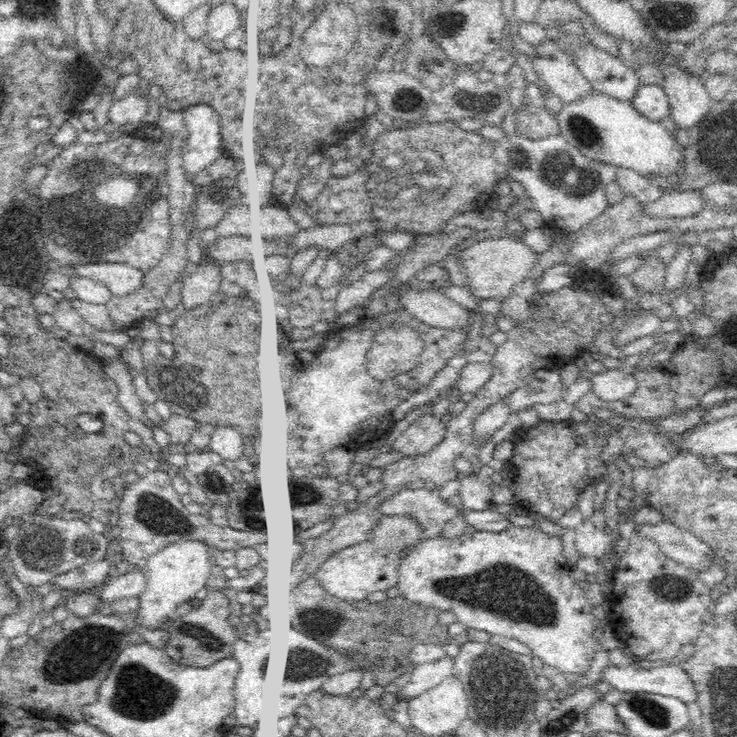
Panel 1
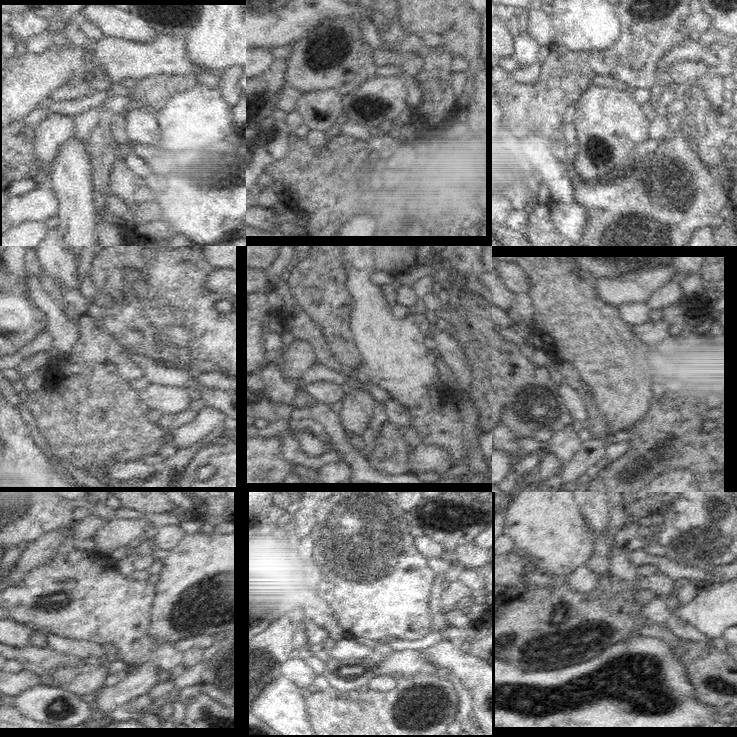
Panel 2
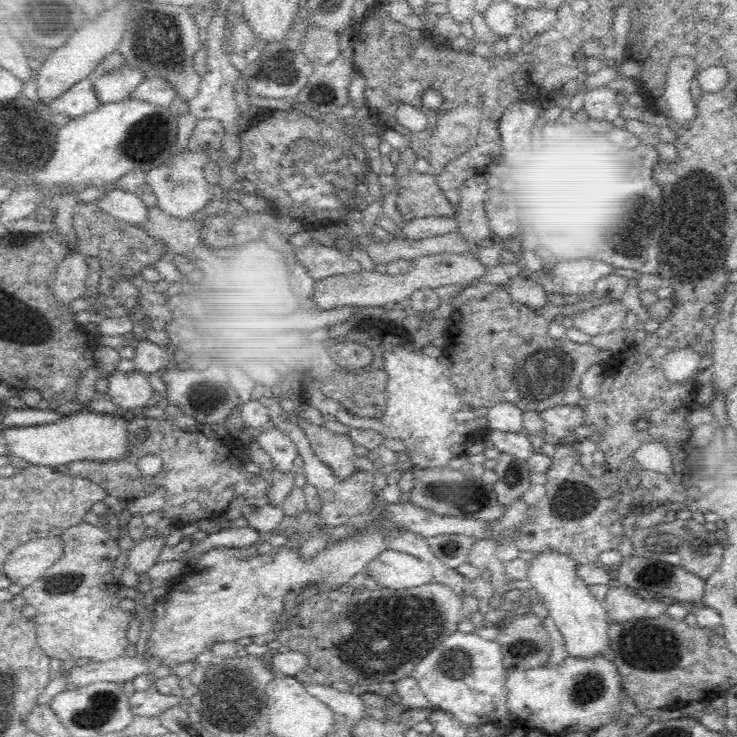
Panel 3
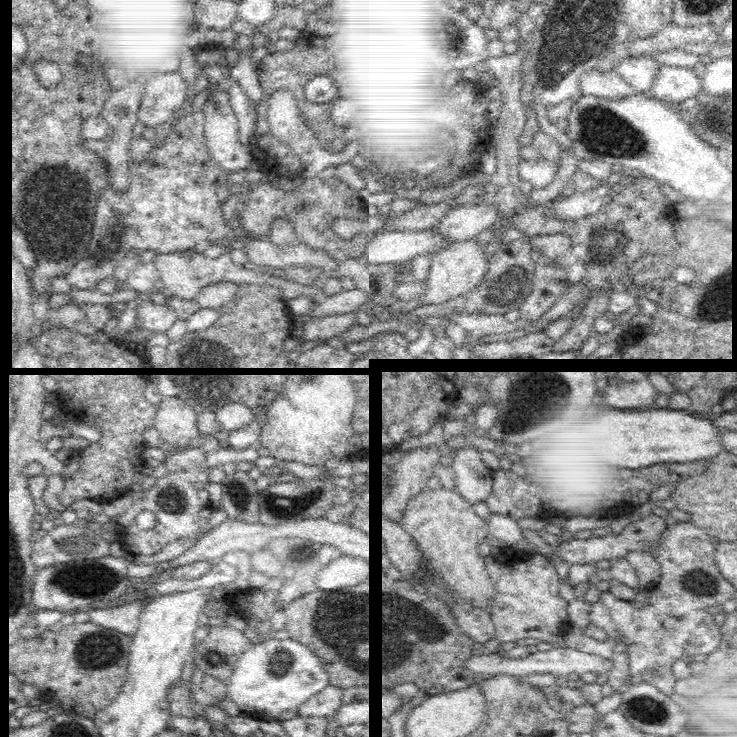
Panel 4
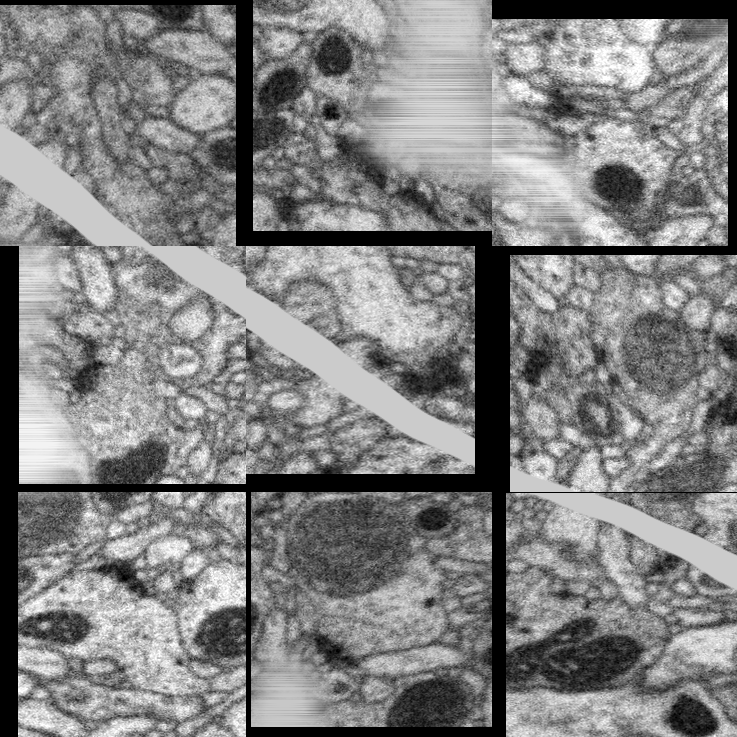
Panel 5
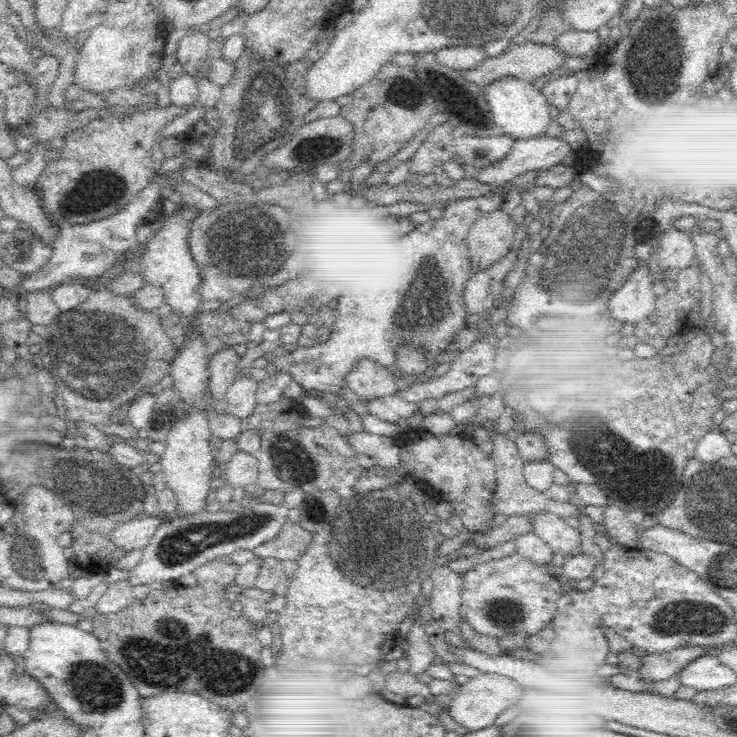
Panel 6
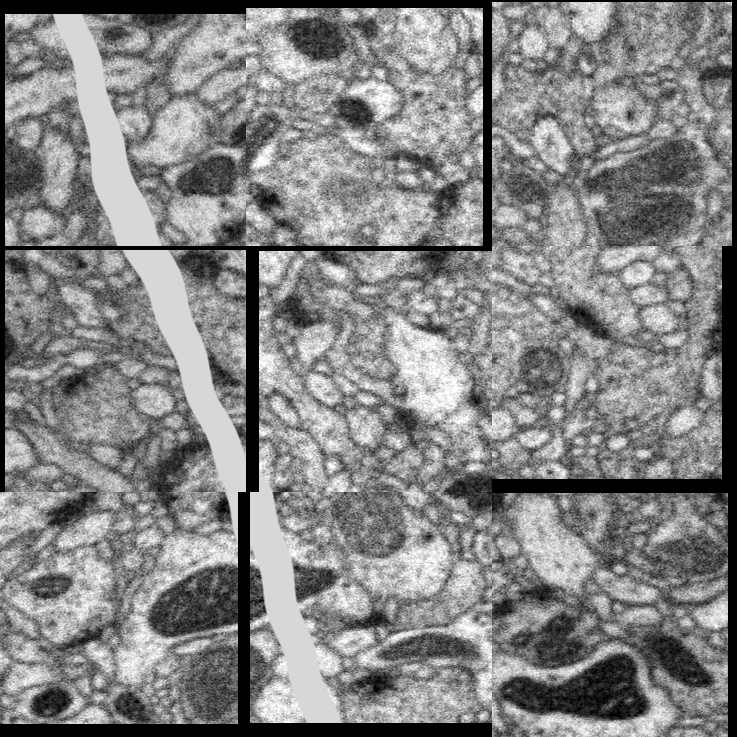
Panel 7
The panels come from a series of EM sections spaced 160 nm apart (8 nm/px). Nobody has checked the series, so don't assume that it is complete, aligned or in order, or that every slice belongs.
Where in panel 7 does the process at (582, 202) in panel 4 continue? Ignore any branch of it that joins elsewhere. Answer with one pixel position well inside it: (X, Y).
(37, 224)

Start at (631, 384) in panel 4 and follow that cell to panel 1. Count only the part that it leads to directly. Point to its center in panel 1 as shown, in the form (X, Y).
(609, 385)

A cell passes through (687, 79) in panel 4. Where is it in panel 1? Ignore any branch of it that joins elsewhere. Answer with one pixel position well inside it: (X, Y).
(651, 102)

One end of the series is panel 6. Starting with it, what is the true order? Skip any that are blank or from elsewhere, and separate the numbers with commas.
6, 5, 2, 7, 1, 3, 4

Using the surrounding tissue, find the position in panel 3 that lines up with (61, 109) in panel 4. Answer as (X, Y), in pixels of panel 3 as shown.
(686, 110)

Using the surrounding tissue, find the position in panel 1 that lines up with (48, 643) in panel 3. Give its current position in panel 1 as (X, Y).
(690, 647)

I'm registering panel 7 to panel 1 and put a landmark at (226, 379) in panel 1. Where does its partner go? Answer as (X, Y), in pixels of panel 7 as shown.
(496, 351)

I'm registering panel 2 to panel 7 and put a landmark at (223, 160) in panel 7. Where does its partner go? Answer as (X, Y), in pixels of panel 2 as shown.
(218, 158)

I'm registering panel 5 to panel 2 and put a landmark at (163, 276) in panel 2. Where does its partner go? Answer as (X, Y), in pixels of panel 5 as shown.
(175, 293)

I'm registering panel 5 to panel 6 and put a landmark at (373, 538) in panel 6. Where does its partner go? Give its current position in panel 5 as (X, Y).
(354, 547)

